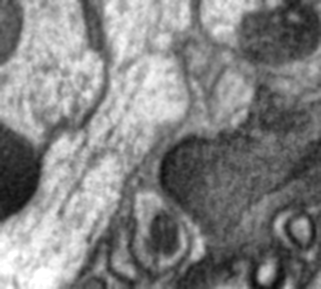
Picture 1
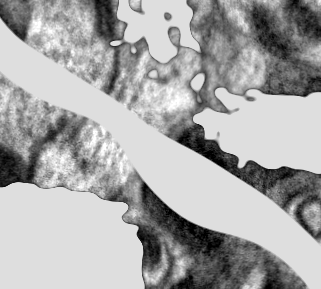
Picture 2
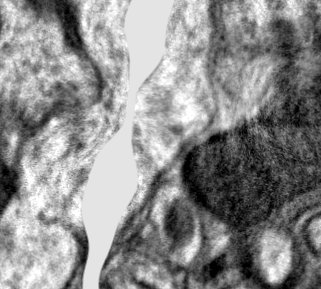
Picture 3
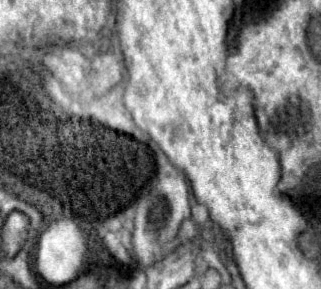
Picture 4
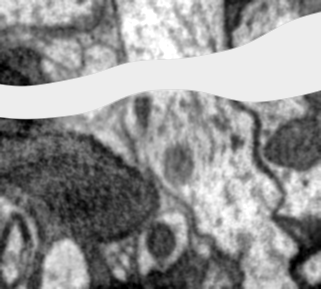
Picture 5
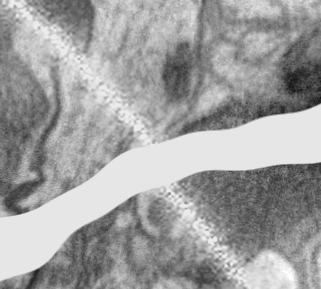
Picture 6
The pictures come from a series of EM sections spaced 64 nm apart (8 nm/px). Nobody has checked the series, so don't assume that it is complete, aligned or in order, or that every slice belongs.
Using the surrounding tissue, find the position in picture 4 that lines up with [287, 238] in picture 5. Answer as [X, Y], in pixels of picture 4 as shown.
[285, 212]

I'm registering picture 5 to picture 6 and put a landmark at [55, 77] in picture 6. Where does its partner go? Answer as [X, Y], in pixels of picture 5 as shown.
[257, 129]

